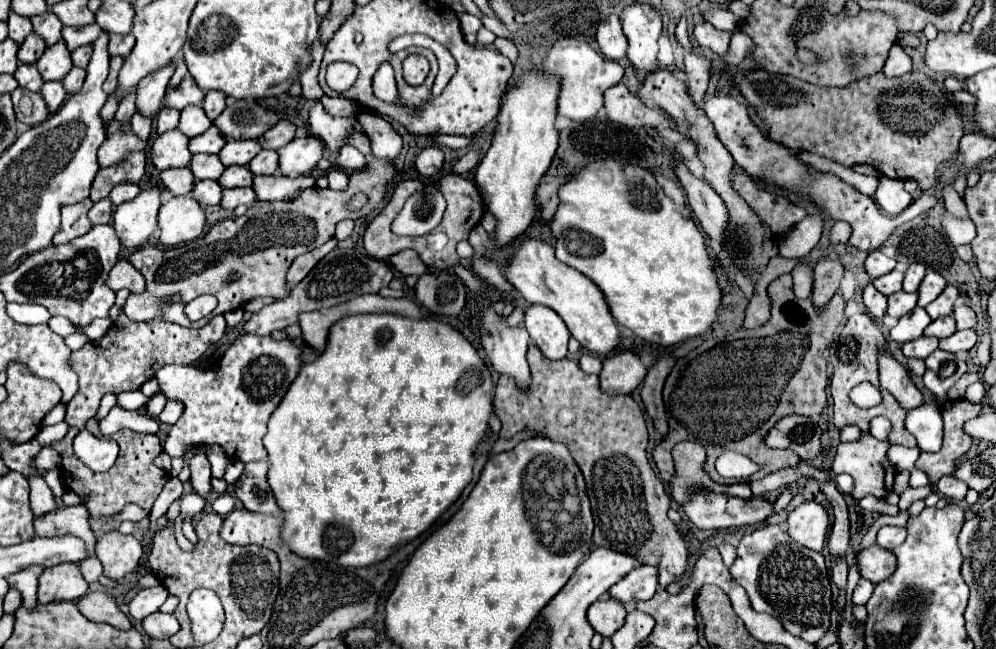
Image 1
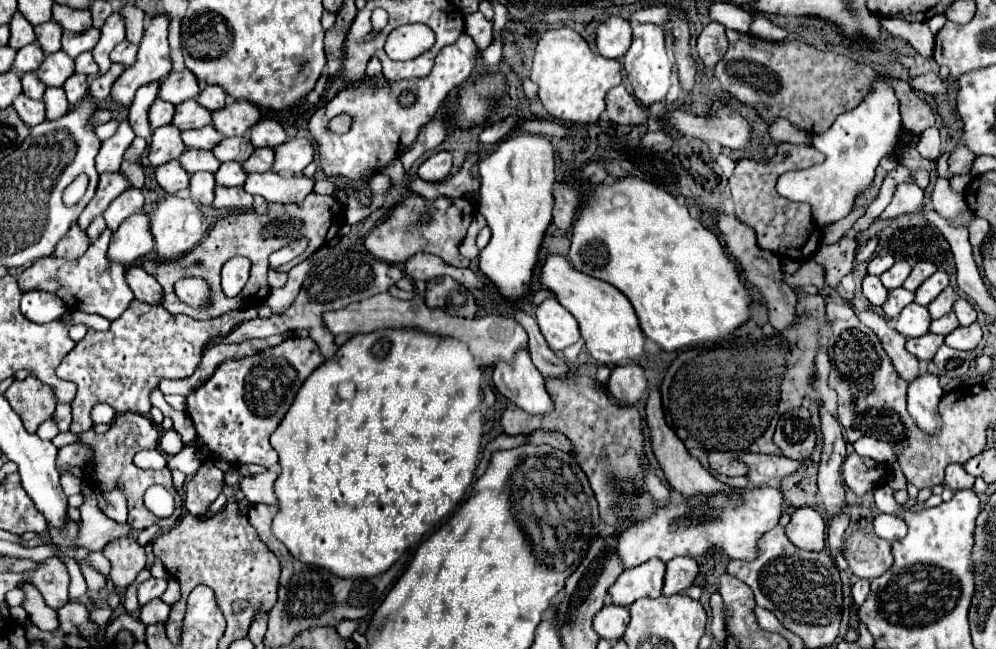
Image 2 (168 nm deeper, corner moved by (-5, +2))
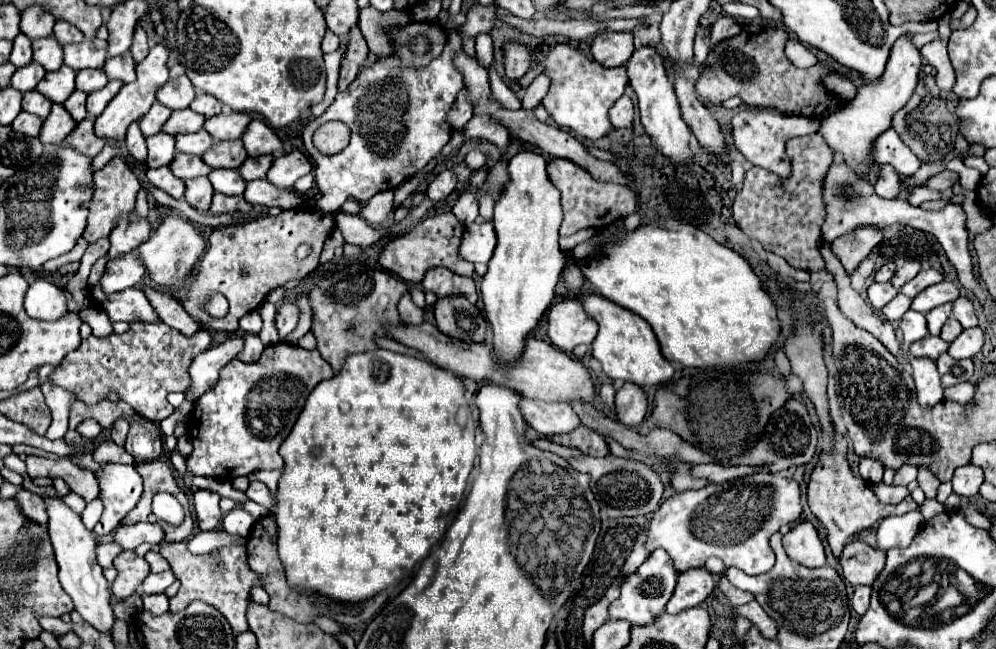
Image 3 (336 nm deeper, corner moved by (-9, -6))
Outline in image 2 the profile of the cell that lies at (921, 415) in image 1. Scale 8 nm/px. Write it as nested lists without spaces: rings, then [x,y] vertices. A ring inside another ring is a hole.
[[[922,371],[908,385],[908,413],[926,433],[936,433],[940,429],[938,401],[942,399],[942,395],[944,391],[938,383],[938,377],[928,371]]]

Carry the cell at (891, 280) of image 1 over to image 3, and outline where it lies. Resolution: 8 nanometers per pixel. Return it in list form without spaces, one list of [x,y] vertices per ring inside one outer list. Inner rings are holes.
[[[908,259],[908,261],[894,273],[894,277],[890,279],[890,283],[892,283],[896,289],[900,289],[904,283],[912,281],[912,279],[918,275],[918,271],[920,271],[920,261]]]

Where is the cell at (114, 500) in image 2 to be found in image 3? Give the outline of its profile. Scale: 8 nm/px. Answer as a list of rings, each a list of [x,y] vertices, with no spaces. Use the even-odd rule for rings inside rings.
[[[102,465],[96,473],[104,513],[94,533],[108,535],[132,511],[142,495],[142,477],[134,465]]]

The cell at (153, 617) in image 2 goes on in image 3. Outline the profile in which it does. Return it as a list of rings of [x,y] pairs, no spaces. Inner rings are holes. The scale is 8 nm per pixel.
[[[142,595],[144,601],[144,609],[150,611],[152,615],[162,615],[168,611],[168,597],[162,595]]]

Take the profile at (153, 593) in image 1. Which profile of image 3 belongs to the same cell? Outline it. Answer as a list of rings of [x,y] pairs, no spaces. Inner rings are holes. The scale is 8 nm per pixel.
[[[164,571],[164,573],[158,573],[158,575],[148,575],[142,583],[142,593],[144,595],[160,595],[164,593],[172,583],[176,581],[174,573],[172,571]]]

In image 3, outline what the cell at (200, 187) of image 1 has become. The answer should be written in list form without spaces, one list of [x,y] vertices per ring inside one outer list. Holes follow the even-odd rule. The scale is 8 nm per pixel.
[[[196,177],[196,179],[186,181],[184,197],[194,209],[208,211],[210,203],[212,203],[212,195],[214,195],[214,189],[212,189],[212,183],[208,181],[208,177]]]

